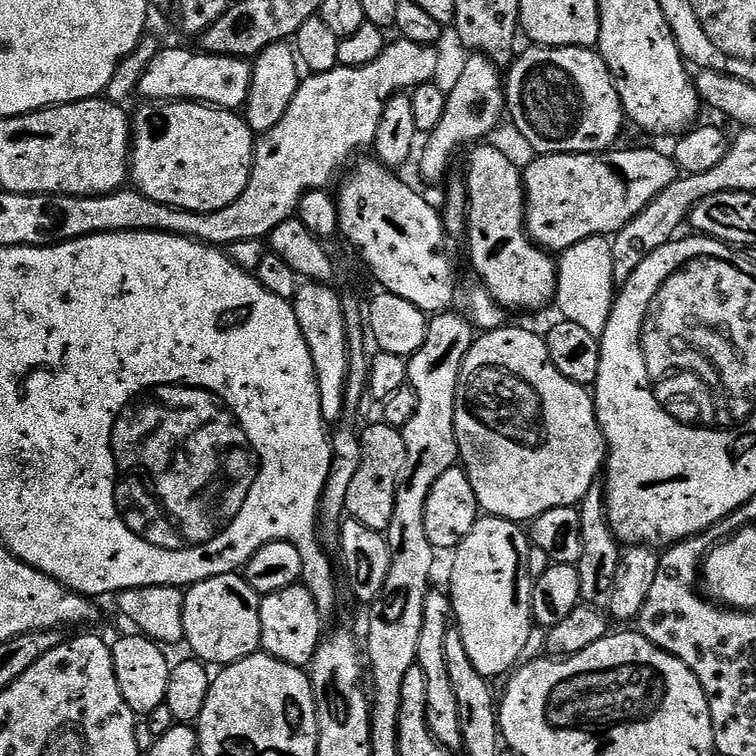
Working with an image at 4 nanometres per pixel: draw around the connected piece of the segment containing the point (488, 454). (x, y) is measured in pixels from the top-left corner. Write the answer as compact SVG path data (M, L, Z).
M505 326L495 328L493 332L485 332L477 335L472 341L470 350L462 362L462 370L458 378L458 390L456 391L456 441L460 451L459 463L464 472L470 478L470 486L474 486L474 494L478 498L481 509L487 515L497 516L503 520L517 522L531 522L537 520L546 510L555 508L571 508L579 505L586 493L597 483L596 475L601 475L606 464L606 445L604 432L600 429L600 423L596 417L596 402L593 393L585 385L570 382L550 362L548 345L543 335L535 336L528 328L511 328Z

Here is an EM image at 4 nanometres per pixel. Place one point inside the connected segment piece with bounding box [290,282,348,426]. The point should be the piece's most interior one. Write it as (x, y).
(320, 313)

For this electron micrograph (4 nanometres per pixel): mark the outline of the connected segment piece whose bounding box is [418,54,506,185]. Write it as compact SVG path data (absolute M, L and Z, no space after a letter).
M472 54L467 58L469 60L457 74L452 88L447 89L448 101L442 122L438 122L438 126L434 126L434 130L423 137L422 147L418 152L420 176L428 184L443 185L449 175L447 172L452 164L452 155L463 144L471 145L488 138L506 116L506 84L502 79L501 69L479 54Z

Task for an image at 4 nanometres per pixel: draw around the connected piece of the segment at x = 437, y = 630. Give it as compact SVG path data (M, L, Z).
M430 590L422 610L422 634L418 634L418 654L416 664L422 666L426 674L426 722L434 738L442 747L451 750L463 749L462 722L458 722L458 698L454 698L454 685L450 683L450 674L446 674L446 653L444 639L450 627L452 601L449 593Z

